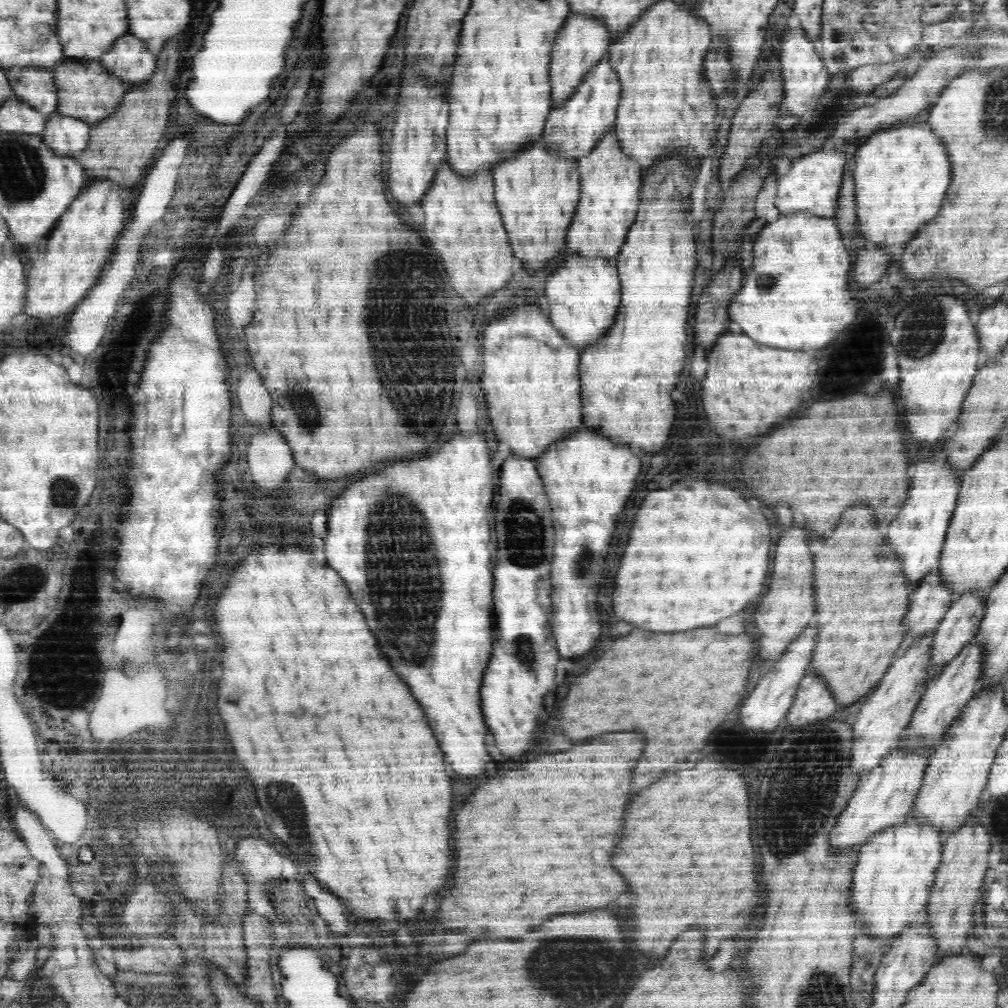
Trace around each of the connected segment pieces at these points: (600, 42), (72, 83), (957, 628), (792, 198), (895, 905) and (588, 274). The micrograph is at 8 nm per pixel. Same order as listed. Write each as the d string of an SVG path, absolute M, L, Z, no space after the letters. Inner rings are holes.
M567 16L566 22L558 31L551 52L549 80L551 83L551 97L554 107L561 107L576 92L578 85L583 82L591 68L608 57L610 48L610 33L604 28L602 20L594 20L593 16Z
M97 59L74 60L74 62L70 60L66 64L64 62L66 60L52 68L57 88L57 111L62 116L72 116L84 122L100 122L117 111L116 108L120 106L128 89L122 79L111 76ZM78 62L84 62L84 64L78 64Z
M964 593L956 597L933 634L930 679L939 674L976 636L986 610L988 593Z
M818 150L806 152L802 157L792 159L787 174L778 179L775 206L781 215L806 211L814 216L833 218L837 212L837 200L842 188L846 154L838 150Z
M916 817L910 824L884 828L862 844L853 870L852 905L857 922L868 926L862 928L864 932L890 946L907 925L925 921L925 906L942 860L943 838L940 828Z
M570 256L546 278L544 290L551 324L564 334L562 338L574 342L574 346L583 350L584 346L596 342L610 326L614 326L621 303L621 282L616 266L608 264L608 260Z

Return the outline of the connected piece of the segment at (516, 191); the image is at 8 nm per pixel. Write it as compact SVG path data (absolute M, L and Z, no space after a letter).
M538 144L526 148L526 152L518 152L514 160L504 160L494 168L495 196L508 230L510 246L524 262L528 270L540 270L550 260L560 254L564 248L566 230L574 218L574 210L580 198L580 175L578 160L568 156L560 156Z

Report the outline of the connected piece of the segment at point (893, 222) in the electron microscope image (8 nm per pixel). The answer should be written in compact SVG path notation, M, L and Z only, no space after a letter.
M906 122L867 139L854 156L856 234L870 245L900 245L914 238L922 222L938 214L950 182L949 153L926 122Z

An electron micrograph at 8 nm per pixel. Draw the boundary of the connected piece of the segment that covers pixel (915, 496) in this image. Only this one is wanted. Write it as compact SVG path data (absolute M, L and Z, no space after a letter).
M934 454L916 466L905 503L886 532L886 536L890 536L890 544L894 544L894 548L898 548L898 556L902 556L902 568L906 568L906 580L910 580L910 584L918 584L916 580L921 581L928 573L937 570L959 488L956 472L950 472L946 462Z

